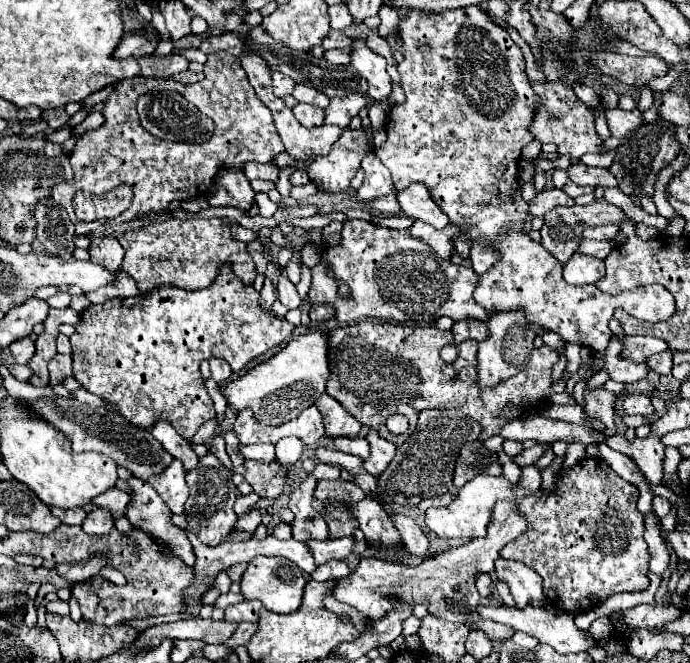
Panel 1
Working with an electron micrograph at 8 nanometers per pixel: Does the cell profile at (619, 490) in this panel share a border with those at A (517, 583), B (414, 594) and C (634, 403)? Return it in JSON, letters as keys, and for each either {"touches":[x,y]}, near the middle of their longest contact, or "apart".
{"A":{"touches":[533,570]},"B":{"touches":[526,521]},"C":"apart"}

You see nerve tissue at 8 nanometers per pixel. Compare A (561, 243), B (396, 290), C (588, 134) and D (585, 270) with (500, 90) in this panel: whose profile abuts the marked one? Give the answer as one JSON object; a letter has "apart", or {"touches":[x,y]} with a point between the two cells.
{"A":{"touches":[550,253]},"B":{"touches":[476,301]},"C":{"touches":[534,110]},"D":{"touches":[573,284]}}

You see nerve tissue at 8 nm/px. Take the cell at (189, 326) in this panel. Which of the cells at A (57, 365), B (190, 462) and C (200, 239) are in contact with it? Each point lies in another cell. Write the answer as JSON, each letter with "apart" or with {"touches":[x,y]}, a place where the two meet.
{"A":{"touches":[71,365]},"B":{"touches":[170,425]},"C":{"touches":[205,287]}}

